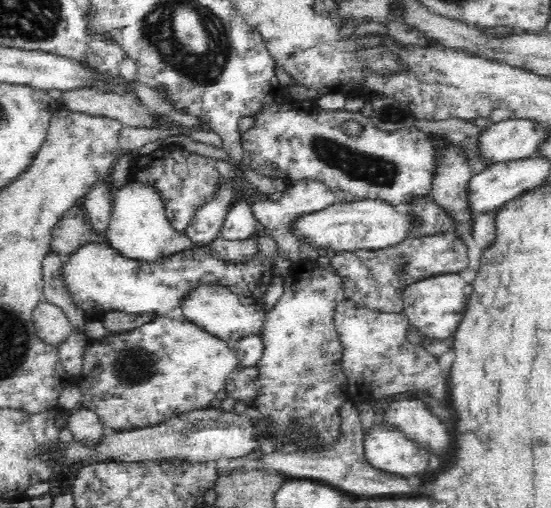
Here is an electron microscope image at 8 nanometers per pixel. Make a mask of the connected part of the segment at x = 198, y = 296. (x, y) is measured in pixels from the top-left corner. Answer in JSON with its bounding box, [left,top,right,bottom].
[179,284,267,344]

